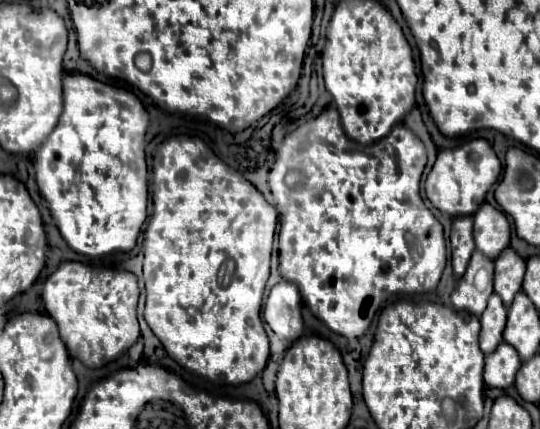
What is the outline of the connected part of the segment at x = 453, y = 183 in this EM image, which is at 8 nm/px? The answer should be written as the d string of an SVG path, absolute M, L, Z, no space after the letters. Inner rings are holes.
M484 138L470 140L458 148L446 148L438 152L438 158L424 182L426 198L432 202L434 208L446 212L450 216L472 216L478 206L484 202L486 192L500 176L500 160L494 154L492 146Z

